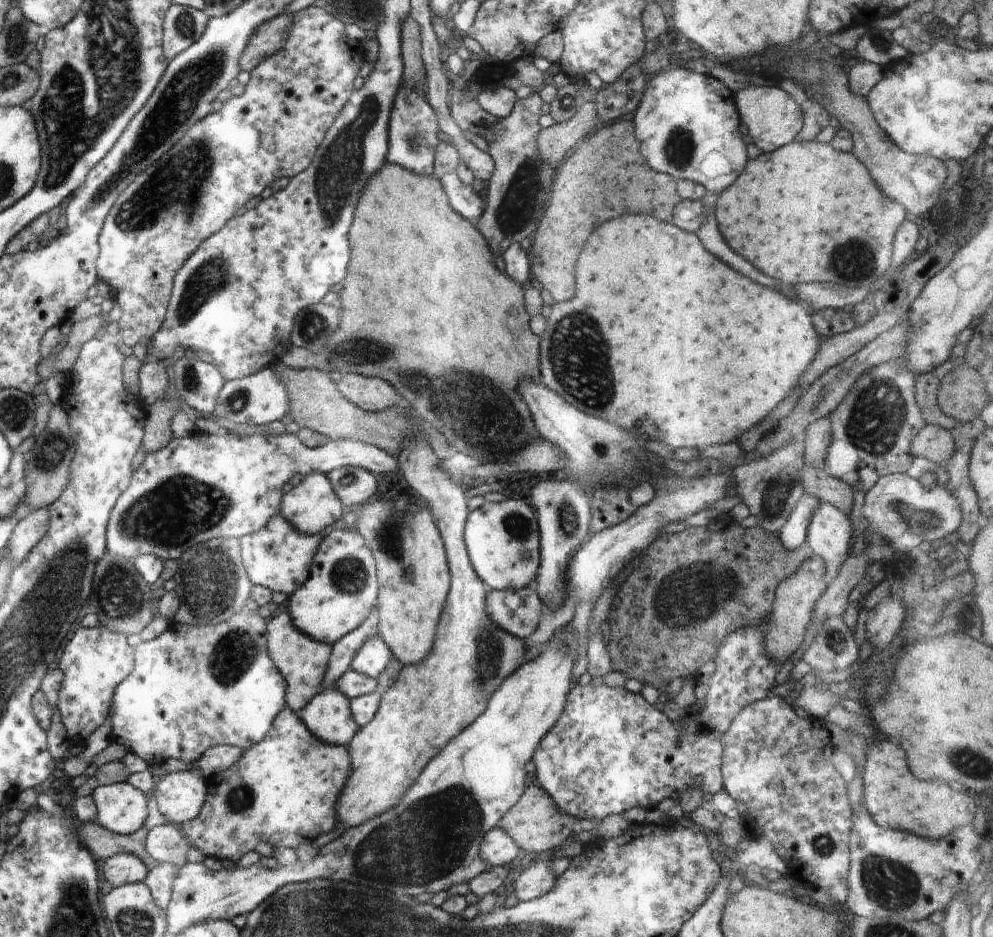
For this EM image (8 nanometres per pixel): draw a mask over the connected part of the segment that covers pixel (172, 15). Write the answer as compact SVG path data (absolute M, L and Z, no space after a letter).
M172 4L166 10L162 22L162 49L168 61L202 36L208 20L204 12L183 5Z

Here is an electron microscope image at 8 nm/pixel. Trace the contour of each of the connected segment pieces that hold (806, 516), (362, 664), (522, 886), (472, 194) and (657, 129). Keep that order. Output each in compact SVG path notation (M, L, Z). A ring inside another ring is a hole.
M805 493L792 508L790 516L779 533L780 542L786 548L799 548L807 542L808 526L812 518L814 508L820 504L816 496Z
M379 635L372 636L358 648L356 656L352 658L350 669L377 680L392 658L392 652L386 642Z
M540 857L537 862L520 874L515 881L516 896L520 901L530 901L545 896L556 884L556 876L550 870L552 857Z
M454 171L438 178L438 182L448 194L448 202L452 204L452 208L476 226L485 210L483 194L476 193L472 185L462 184Z
M672 68L650 76L634 126L640 152L648 164L674 176L699 183L706 191L724 192L748 164L746 144L740 133L735 94L722 82L686 68Z

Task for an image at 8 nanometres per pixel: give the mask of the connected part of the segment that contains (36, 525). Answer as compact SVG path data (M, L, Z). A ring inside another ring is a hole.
M46 508L32 509L14 526L14 532L11 533L12 536L8 540L4 553L10 555L17 567L40 542L40 538L44 537L46 530L48 530L48 510Z

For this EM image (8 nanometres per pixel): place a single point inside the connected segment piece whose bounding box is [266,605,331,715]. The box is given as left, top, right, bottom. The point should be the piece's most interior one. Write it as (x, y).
(302, 660)

